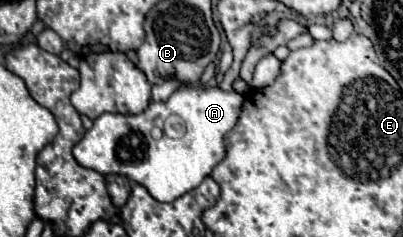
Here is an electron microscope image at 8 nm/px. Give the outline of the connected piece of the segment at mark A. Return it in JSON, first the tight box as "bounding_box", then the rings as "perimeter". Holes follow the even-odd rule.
{"bounding_box":[73,84,243,202],"perimeter":[[[183,84],[169,100],[151,102],[139,114],[103,114],[93,122],[93,128],[73,148],[75,160],[83,168],[97,170],[101,174],[123,174],[129,180],[145,186],[149,194],[159,202],[173,202],[181,194],[197,188],[207,178],[213,166],[223,160],[223,138],[237,124],[241,114],[243,96],[237,92],[225,92],[219,86],[199,88]],[[177,114],[185,120],[185,136],[175,140],[169,136],[153,138],[153,128],[159,120]]]}

